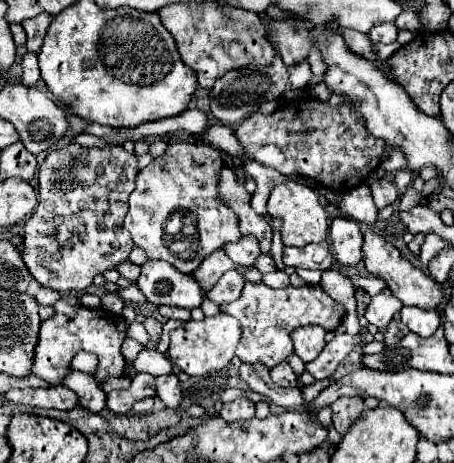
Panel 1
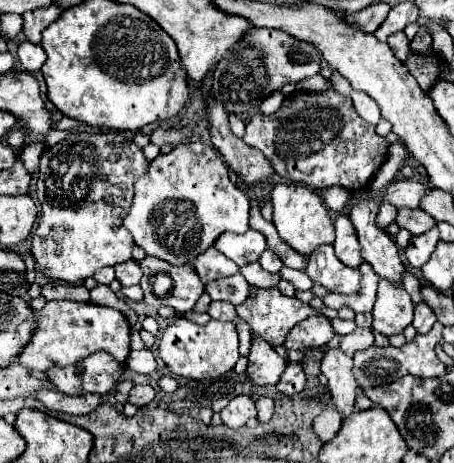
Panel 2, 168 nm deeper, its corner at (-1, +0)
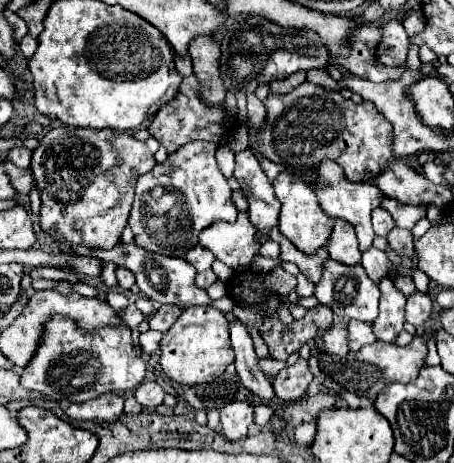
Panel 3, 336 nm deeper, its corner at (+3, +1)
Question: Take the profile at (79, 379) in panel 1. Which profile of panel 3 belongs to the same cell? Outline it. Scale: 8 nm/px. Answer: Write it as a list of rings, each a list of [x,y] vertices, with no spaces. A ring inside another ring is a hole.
[[[53,315],[47,319],[39,347],[21,371],[21,385],[53,401],[83,403],[103,393],[131,391],[145,377],[145,361],[135,353],[131,329],[127,325],[101,327],[85,333],[73,319]]]

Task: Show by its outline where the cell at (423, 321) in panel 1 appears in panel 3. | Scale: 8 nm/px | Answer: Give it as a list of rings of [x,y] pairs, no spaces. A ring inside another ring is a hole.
[[[415,291],[411,297],[407,297],[407,307],[405,307],[407,323],[421,327],[429,321],[429,317],[431,317],[431,297],[429,297],[429,293]]]

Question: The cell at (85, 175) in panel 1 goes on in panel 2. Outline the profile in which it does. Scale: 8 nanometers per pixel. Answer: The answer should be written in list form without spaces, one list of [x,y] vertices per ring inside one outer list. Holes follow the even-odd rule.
[[[71,132],[63,142],[45,148],[41,154],[39,176],[37,176],[37,198],[41,202],[41,218],[31,236],[31,254],[35,258],[37,270],[43,272],[51,282],[59,284],[79,284],[91,278],[97,270],[105,266],[119,264],[131,258],[135,246],[133,236],[123,228],[121,220],[127,216],[133,204],[133,184],[143,172],[147,172],[149,162],[145,160],[141,148],[137,148],[121,132]]]

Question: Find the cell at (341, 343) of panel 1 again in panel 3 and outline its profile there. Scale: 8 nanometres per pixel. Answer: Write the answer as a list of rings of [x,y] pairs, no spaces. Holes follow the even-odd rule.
[[[349,321],[349,349],[351,351],[359,351],[363,345],[371,345],[375,341],[377,341],[377,337],[373,333],[371,323]]]

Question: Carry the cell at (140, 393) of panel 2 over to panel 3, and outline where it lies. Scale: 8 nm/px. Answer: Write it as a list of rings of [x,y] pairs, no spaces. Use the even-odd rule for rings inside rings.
[[[143,381],[137,389],[135,389],[135,399],[143,405],[143,407],[159,407],[163,403],[165,391],[161,389],[159,383],[155,381]]]

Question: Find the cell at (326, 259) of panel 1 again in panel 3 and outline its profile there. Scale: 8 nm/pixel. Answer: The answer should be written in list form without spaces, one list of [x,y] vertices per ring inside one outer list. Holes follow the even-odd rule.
[[[327,261],[327,271],[323,271],[323,279],[315,289],[315,297],[319,303],[331,307],[339,317],[349,317],[357,321],[375,321],[379,315],[379,287],[367,277],[361,265],[343,265],[335,261]]]

